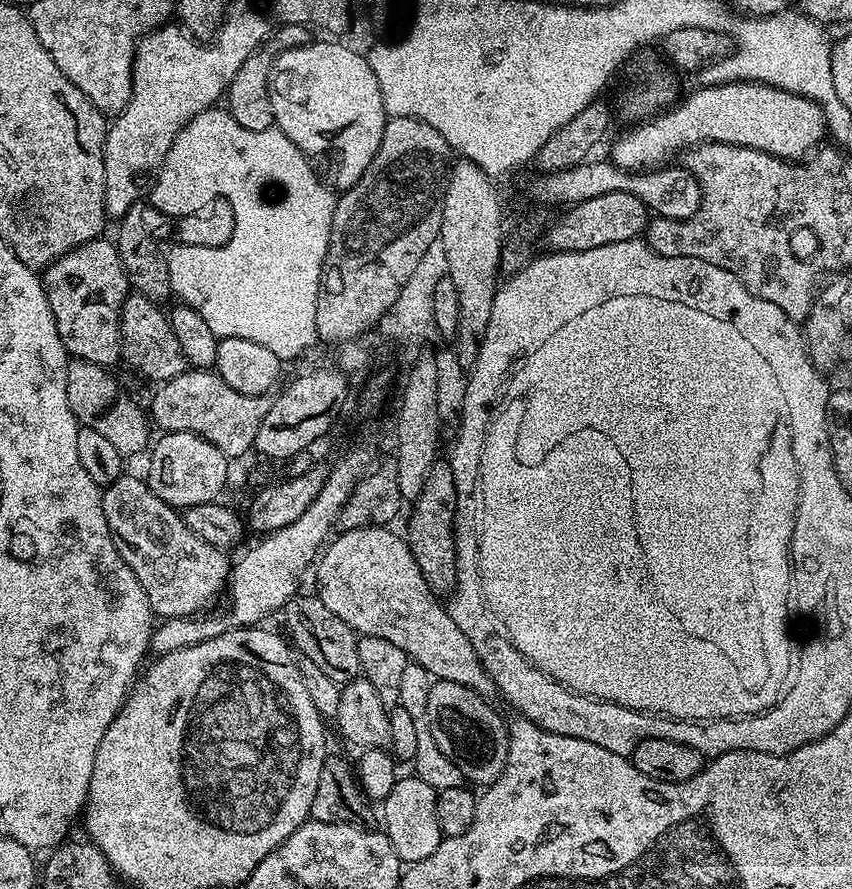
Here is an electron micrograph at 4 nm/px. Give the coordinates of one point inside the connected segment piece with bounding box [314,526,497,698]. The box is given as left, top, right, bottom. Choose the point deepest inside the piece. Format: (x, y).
(368, 577)

